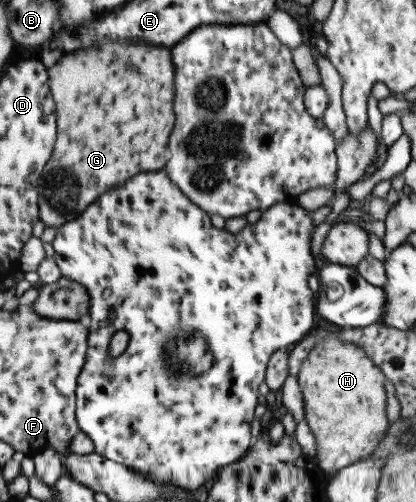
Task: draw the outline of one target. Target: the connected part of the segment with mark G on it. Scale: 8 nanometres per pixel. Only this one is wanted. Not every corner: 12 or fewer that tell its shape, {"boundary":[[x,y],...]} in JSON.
{"boundary":[[148,42],[47,64],[57,229],[168,157],[174,66]]}

